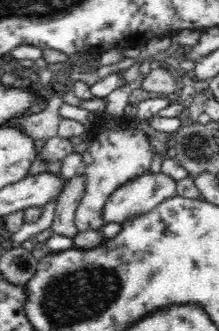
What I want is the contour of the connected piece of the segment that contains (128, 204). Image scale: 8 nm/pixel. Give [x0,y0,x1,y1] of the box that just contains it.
[100,173,175,225]

